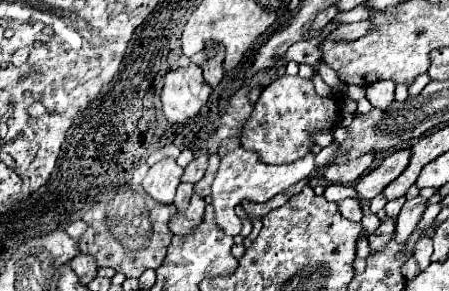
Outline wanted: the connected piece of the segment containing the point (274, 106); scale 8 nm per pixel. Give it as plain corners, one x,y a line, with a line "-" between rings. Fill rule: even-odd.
283,76
263,90
259,102
255,104
251,116
243,126
241,146
255,150
265,162
271,164
295,162
311,150
311,132
325,128
331,130
333,118
339,112
339,98
335,100
317,96
311,80
305,80
301,76

